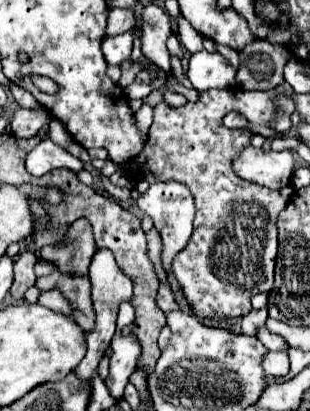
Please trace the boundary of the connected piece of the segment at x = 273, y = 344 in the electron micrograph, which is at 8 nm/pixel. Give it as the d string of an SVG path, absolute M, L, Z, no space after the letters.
M263 335L261 343L269 349L269 351L279 351L279 349L287 349L287 343L283 337L279 335Z

